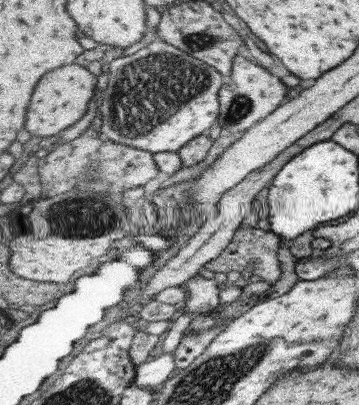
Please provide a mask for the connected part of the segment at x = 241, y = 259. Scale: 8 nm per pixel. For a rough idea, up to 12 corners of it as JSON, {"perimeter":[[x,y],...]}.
{"perimeter":[[240,227],[204,269],[281,277],[281,235]]}

